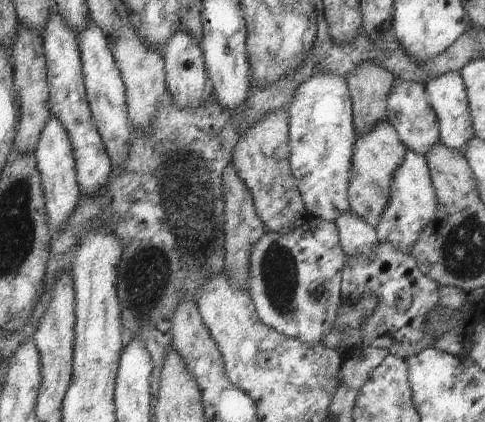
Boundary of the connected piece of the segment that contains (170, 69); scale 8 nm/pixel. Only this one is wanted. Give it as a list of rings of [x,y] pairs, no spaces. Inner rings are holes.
[[[178,23],[176,33],[170,37],[168,45],[163,48],[165,69],[167,70],[168,94],[174,95],[174,101],[182,109],[194,109],[198,103],[204,99],[204,63],[202,63],[203,53],[198,49],[196,39],[184,29],[182,23]]]

